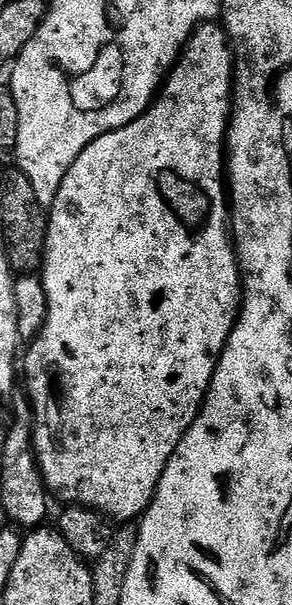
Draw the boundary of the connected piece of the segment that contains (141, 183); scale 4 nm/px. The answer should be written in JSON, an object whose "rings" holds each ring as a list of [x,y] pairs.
{"rings":[[[217,22],[202,24],[185,45],[144,114],[119,130],[95,138],[75,158],[47,212],[49,233],[43,265],[47,322],[23,356],[23,384],[29,387],[27,395],[33,406],[33,449],[37,451],[45,487],[56,499],[58,496],[69,506],[94,508],[117,522],[136,521],[148,510],[171,454],[175,454],[191,422],[201,413],[217,360],[241,314],[241,268],[237,265],[237,249],[231,235],[231,204],[227,199],[227,129],[233,94],[233,57],[229,33],[224,27]]]}

